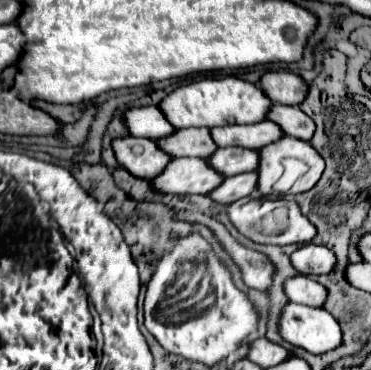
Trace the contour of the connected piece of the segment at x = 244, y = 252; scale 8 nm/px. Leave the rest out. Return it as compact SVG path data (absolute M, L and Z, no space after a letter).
M192 212L192 216L188 220L190 222L198 222L198 224L206 224L206 226L210 226L214 230L214 234L222 242L222 246L230 252L232 260L240 266L246 286L260 288L260 290L272 286L272 278L276 274L276 266L270 262L270 258L266 254L246 248L218 220L214 220L214 218L206 216L206 214Z

